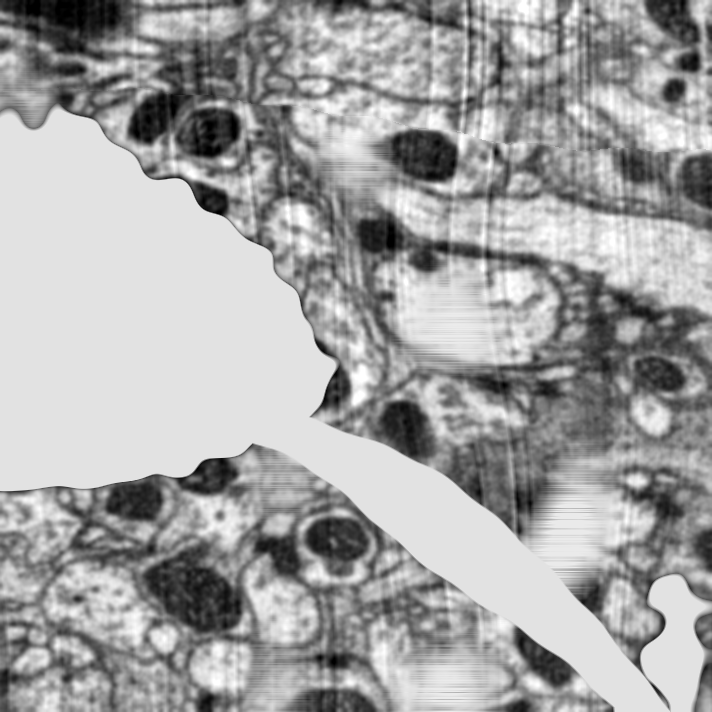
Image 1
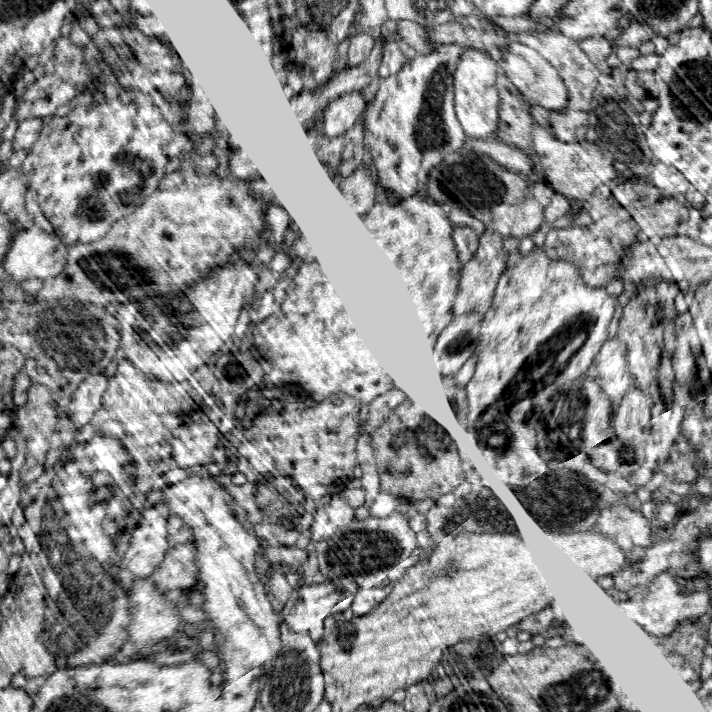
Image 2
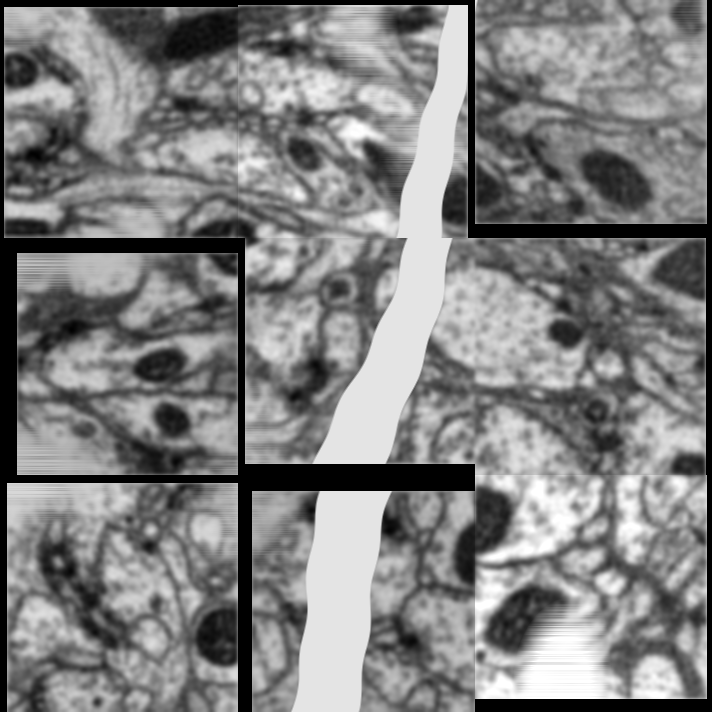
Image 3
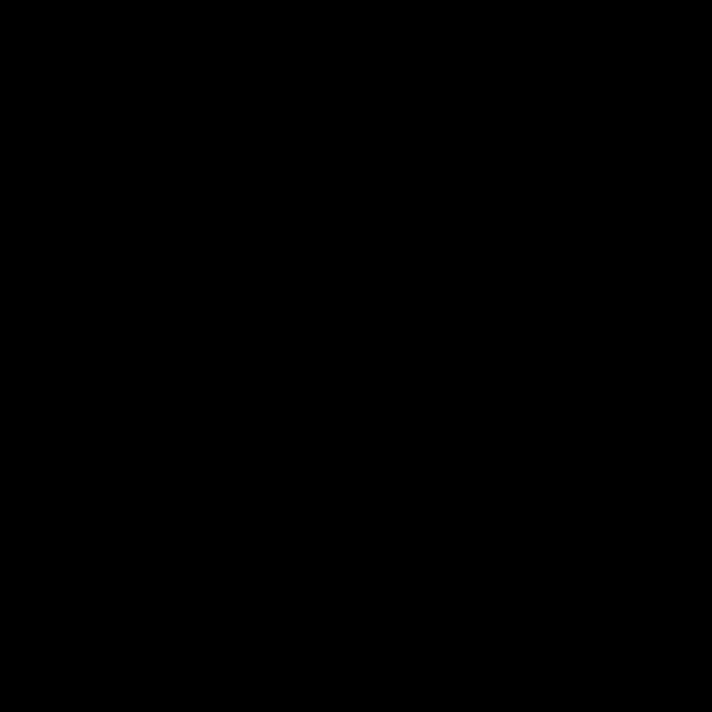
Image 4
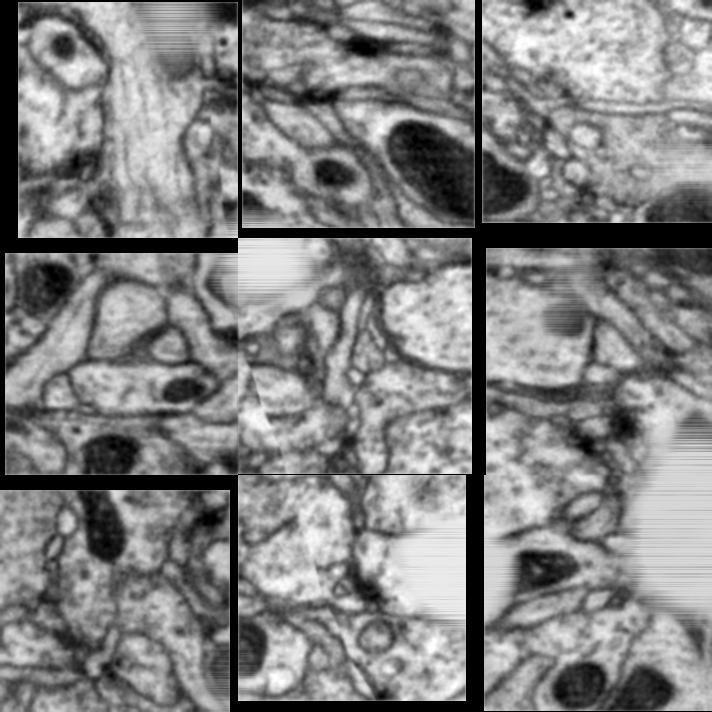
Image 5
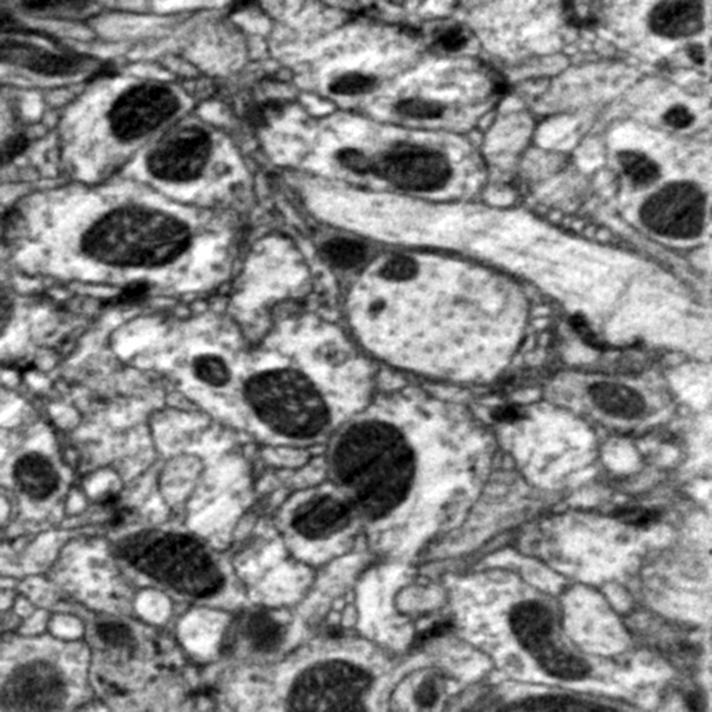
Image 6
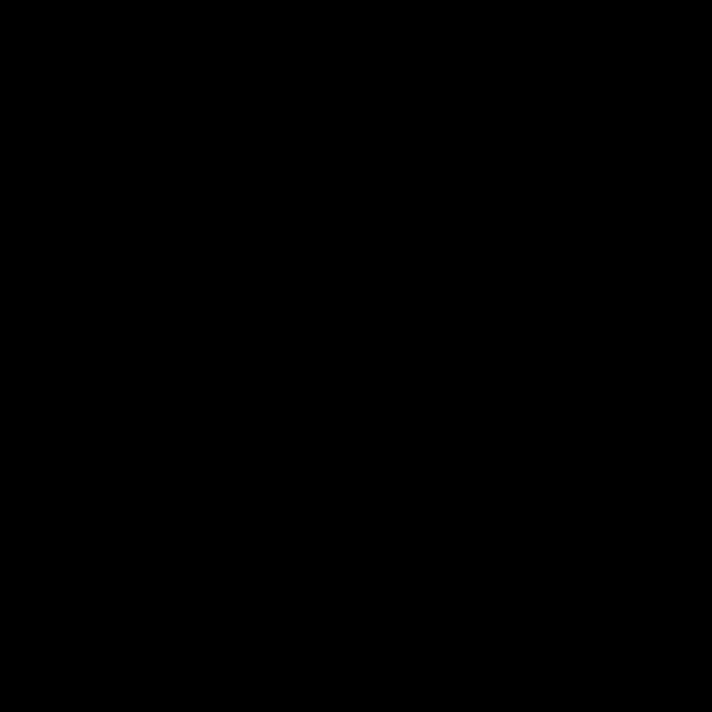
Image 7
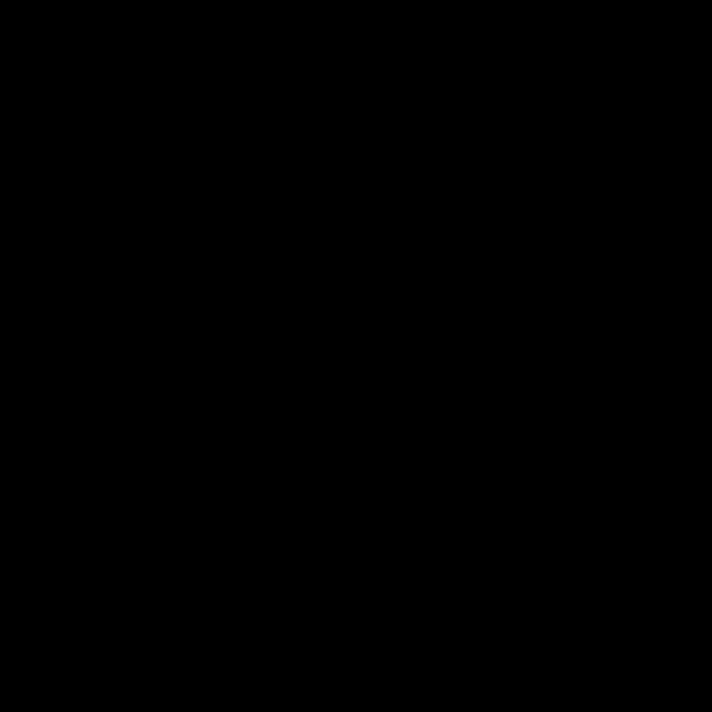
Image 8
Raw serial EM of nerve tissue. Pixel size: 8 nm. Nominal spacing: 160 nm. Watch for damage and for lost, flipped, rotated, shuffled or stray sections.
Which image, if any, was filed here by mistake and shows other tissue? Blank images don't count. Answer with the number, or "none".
2

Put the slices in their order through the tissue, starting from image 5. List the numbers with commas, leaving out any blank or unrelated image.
5, 3, 1, 6

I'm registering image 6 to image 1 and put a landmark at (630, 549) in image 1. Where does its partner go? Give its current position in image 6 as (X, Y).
(600, 573)

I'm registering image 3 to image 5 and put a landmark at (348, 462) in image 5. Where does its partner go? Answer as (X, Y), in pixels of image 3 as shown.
(409, 504)

